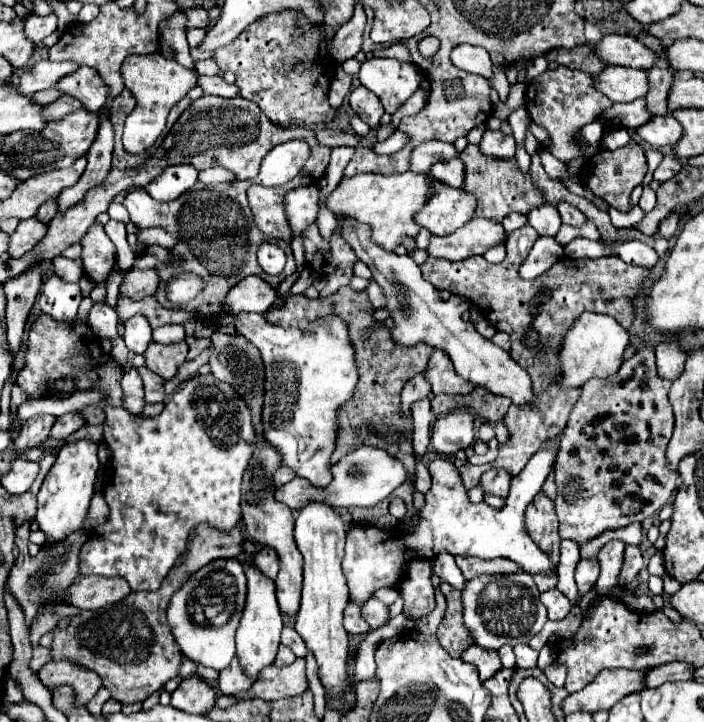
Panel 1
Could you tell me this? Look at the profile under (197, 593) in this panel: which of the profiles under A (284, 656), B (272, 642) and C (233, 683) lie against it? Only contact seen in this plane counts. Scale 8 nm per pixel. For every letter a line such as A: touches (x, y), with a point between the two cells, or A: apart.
A: apart
B: touches (242, 609)
C: touches (229, 664)

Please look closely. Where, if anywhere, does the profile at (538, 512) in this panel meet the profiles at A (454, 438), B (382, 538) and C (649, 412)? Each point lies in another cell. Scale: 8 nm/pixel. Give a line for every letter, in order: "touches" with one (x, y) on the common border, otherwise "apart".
A: apart
B: touches (530, 535)
C: touches (557, 520)

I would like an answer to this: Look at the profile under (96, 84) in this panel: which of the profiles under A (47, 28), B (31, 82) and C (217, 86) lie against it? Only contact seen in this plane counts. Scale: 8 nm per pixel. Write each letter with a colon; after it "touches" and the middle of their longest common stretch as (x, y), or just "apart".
A: apart
B: touches (67, 75)
C: apart

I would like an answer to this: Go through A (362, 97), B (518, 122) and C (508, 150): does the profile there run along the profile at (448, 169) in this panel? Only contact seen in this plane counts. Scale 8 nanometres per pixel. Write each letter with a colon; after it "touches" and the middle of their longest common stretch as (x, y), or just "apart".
A: apart
B: apart
C: apart

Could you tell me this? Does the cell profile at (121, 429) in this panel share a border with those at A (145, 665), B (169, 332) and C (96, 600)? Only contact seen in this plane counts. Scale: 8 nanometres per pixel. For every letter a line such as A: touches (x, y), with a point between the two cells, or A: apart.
A: touches (185, 551)
B: apart
C: touches (110, 576)

